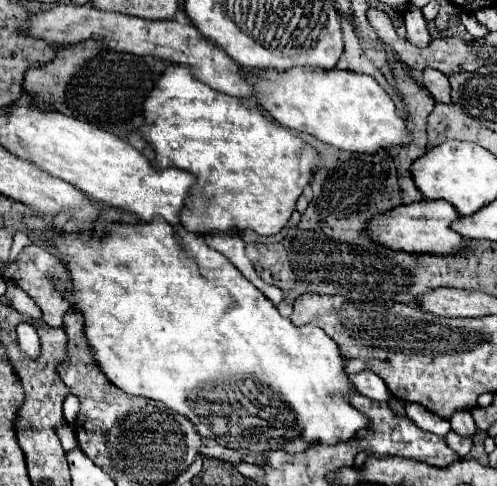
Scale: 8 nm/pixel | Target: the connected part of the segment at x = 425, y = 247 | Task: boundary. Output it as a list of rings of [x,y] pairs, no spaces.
[[[422,200],[416,204],[406,204],[406,206],[398,206],[394,210],[388,210],[384,214],[374,216],[368,224],[366,224],[366,234],[372,242],[382,244],[390,250],[402,250],[402,252],[426,252],[426,254],[452,254],[458,252],[464,242],[462,238],[452,232],[450,222],[454,222],[456,218],[460,218],[460,214],[444,200],[440,202],[430,202],[430,200]]]

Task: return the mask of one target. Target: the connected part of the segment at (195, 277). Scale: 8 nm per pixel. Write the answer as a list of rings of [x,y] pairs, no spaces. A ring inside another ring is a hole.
[[[22,214],[22,222],[36,238],[50,240],[56,246],[56,256],[68,270],[70,288],[64,294],[68,294],[66,298],[74,310],[84,312],[88,348],[104,376],[122,392],[164,402],[186,416],[204,438],[208,436],[208,424],[192,412],[192,396],[200,392],[200,384],[232,380],[232,376],[236,380],[256,376],[260,384],[268,384],[272,392],[280,392],[284,404],[296,412],[300,436],[308,444],[338,444],[368,426],[368,418],[344,400],[354,386],[344,372],[344,358],[328,334],[312,324],[294,326],[288,318],[280,316],[276,306],[228,258],[208,247],[202,235],[188,232],[182,225],[168,224],[162,216],[140,224],[112,224],[100,238],[86,232],[56,232],[38,214]],[[176,234],[182,239],[182,246]]]

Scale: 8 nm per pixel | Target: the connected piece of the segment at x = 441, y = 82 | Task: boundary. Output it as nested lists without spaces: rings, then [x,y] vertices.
[[[426,68],[424,72],[416,72],[416,76],[422,74],[422,80],[424,80],[424,86],[434,94],[434,100],[436,102],[442,102],[442,104],[450,104],[452,98],[450,98],[450,82],[448,78],[438,72],[438,70],[432,70],[432,68]]]

